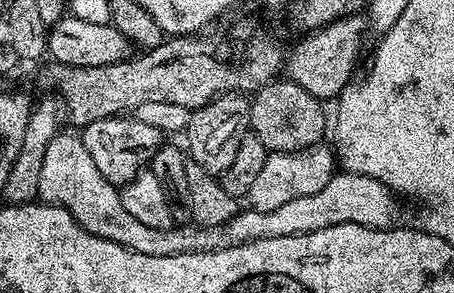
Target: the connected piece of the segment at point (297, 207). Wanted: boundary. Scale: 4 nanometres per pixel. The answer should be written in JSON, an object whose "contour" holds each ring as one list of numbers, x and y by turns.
{"contour":[[59,134,52,138,52,142,48,142,48,150,44,150,44,166,40,170,38,195,45,203,58,204,70,211,72,218,84,230,108,242,116,242,136,254,153,256,175,256,181,252,215,252,253,240,308,234,312,230,324,230,324,226,337,224,390,228,395,223,394,211,398,208,397,202,399,203,387,184,376,182,376,178,368,178,364,174,342,170,333,176,328,186,324,186,324,190,308,194,308,198,292,198,292,202,284,202,284,206,276,206,276,210,258,212,255,208,247,207,220,226,195,226,186,222,181,226,156,230,152,226,144,226,144,222,128,214,121,191,115,184,108,182,104,174,100,174,88,150,84,150,84,142,78,134]]}

